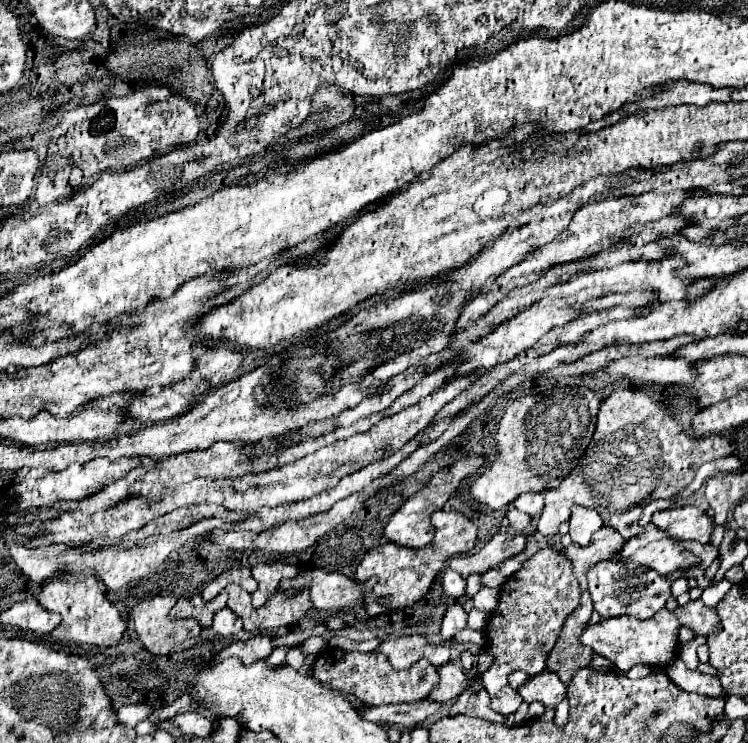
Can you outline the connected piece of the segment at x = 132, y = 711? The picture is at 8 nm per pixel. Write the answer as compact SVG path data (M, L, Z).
M128 704L128 706L122 706L118 708L118 718L122 724L126 726L136 726L140 724L142 720L150 718L158 708L152 706L152 704Z

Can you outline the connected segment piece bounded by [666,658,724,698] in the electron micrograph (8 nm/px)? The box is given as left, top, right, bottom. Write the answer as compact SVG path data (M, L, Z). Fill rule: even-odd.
M676 658L668 668L666 668L668 678L672 678L672 682L686 692L696 692L696 694L708 694L712 698L718 698L720 694L724 694L724 688L720 686L720 678L718 676L706 676L700 674L698 670L688 670L686 664L682 662L682 658Z

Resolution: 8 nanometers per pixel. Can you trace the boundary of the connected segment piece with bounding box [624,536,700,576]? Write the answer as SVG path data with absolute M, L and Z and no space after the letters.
M662 538L658 542L648 544L646 548L640 548L624 562L640 562L644 566L652 566L658 574L672 574L676 570L684 570L690 566L696 566L700 562L698 556L686 552L678 540L674 538Z

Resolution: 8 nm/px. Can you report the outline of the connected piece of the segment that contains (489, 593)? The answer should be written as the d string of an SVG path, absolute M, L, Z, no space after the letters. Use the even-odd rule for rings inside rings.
M482 588L472 600L474 600L474 608L482 610L482 612L492 612L498 606L498 590L490 590L490 588Z

